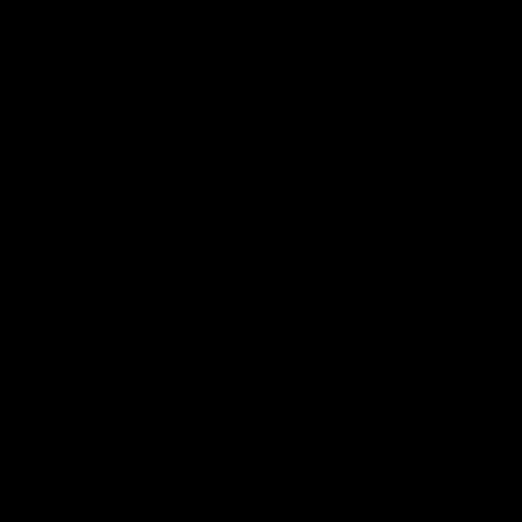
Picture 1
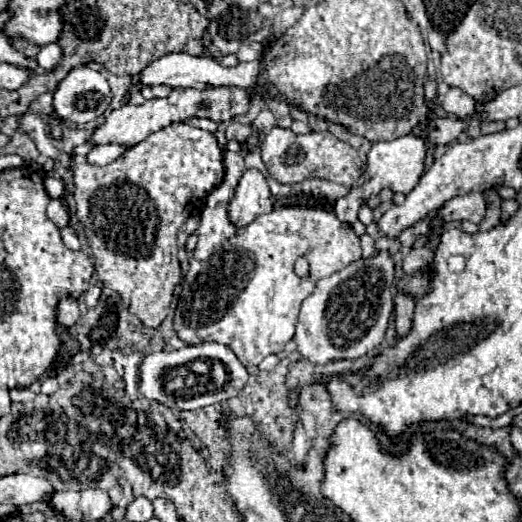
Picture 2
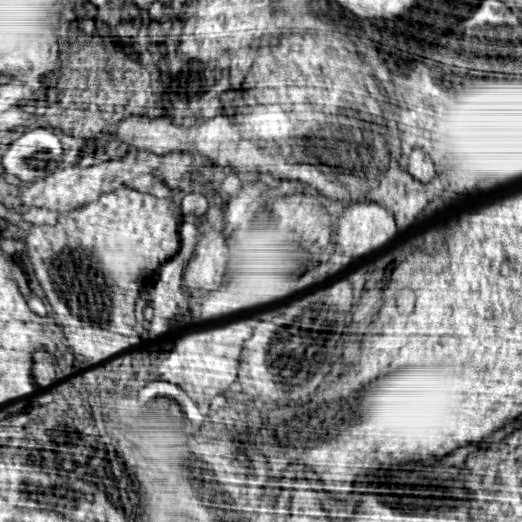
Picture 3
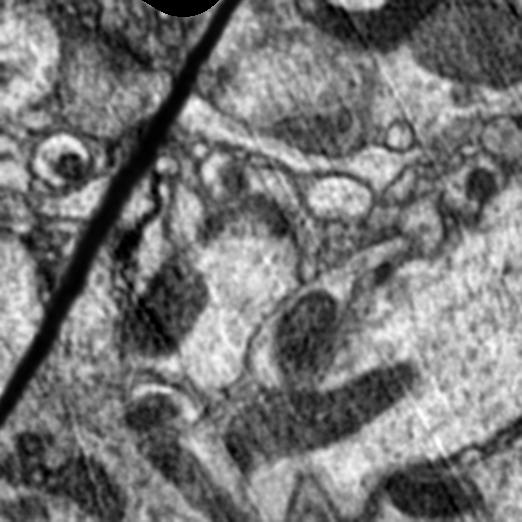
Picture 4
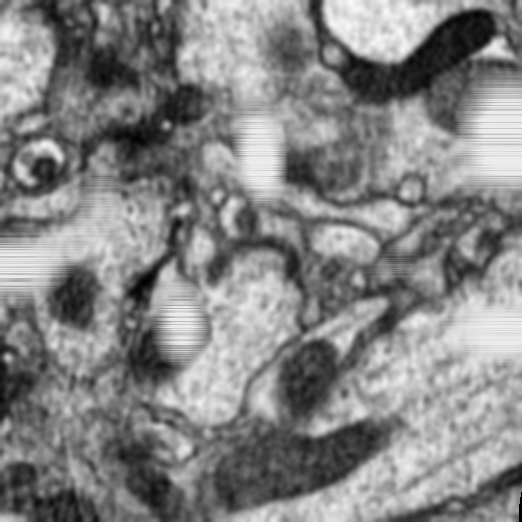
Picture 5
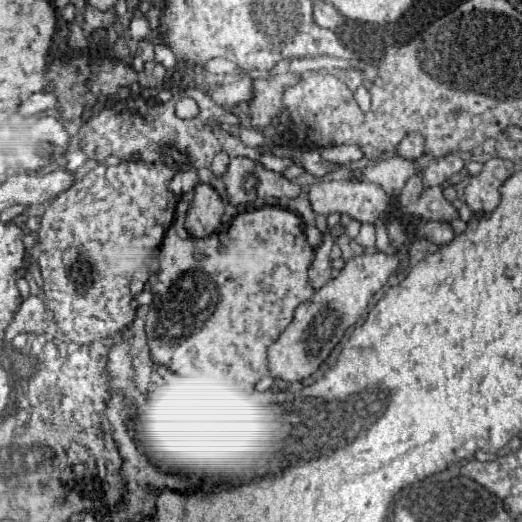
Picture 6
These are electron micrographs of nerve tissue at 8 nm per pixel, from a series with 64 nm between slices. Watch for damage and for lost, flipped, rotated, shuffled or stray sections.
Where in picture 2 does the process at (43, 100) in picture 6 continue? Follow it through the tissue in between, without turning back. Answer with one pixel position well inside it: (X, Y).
(51, 55)

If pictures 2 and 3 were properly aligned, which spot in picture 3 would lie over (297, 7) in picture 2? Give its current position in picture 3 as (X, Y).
(253, 50)

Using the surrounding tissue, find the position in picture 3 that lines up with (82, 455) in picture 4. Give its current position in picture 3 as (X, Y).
(107, 449)

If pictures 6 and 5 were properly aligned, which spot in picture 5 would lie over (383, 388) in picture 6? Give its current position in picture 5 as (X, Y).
(364, 430)

